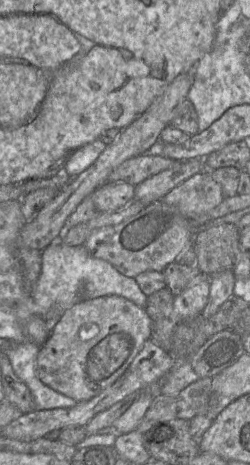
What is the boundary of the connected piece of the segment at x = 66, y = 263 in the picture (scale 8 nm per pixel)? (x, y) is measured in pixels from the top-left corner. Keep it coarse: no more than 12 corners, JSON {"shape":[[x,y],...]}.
{"shape":[[57,240],[42,251],[31,314],[62,317],[110,295],[146,309],[134,278]]}

